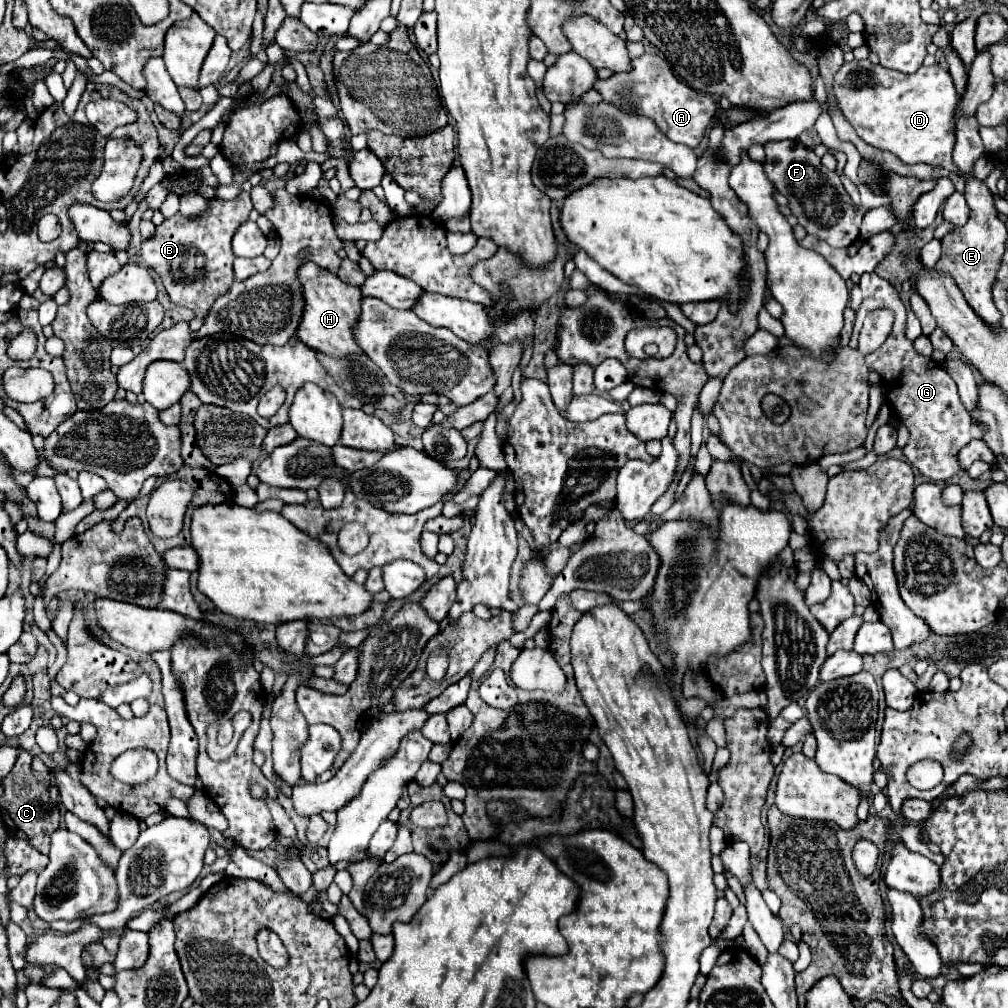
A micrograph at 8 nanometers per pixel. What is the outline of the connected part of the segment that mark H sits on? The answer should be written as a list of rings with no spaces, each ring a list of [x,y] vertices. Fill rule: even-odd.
[[[307,261],[299,267],[297,279],[303,287],[303,301],[305,301],[303,319],[299,323],[297,337],[307,347],[323,351],[323,353],[333,355],[333,357],[345,357],[347,353],[361,353],[359,345],[353,339],[353,333],[351,333],[351,327],[359,315],[361,291],[357,291],[355,285],[341,281],[329,269],[321,269],[313,261]]]

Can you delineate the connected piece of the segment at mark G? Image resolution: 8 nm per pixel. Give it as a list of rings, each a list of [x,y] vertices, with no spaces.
[[[863,273],[859,287],[863,289],[863,303],[857,311],[855,329],[853,329],[849,347],[857,349],[859,331],[861,331],[861,325],[863,325],[863,319],[867,317],[867,313],[881,309],[881,307],[887,307],[889,311],[893,311],[895,323],[893,323],[889,337],[877,351],[873,351],[865,357],[865,363],[867,367],[881,373],[883,385],[887,387],[885,389],[887,403],[891,403],[891,409],[897,413],[897,417],[911,431],[911,437],[907,441],[907,445],[903,447],[903,455],[907,457],[907,461],[915,469],[919,469],[921,475],[925,475],[933,481],[947,481],[949,477],[953,477],[959,471],[957,451],[961,447],[965,447],[965,443],[971,441],[971,435],[969,435],[971,415],[963,407],[959,393],[957,393],[957,385],[951,379],[951,375],[941,367],[933,367],[931,359],[917,355],[917,351],[913,349],[913,343],[905,339],[907,313],[899,299],[899,293],[893,289],[893,285],[885,279],[881,279],[877,273]]]

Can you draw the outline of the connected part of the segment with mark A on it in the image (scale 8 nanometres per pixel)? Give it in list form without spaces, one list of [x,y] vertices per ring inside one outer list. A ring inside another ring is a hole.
[[[645,53],[643,57],[633,59],[629,71],[613,73],[609,79],[597,79],[593,89],[603,95],[605,103],[613,103],[625,113],[651,119],[657,129],[661,129],[671,141],[683,143],[691,149],[699,147],[705,129],[709,127],[715,115],[715,101],[709,95],[697,93],[685,83],[677,81],[667,59],[659,55]]]

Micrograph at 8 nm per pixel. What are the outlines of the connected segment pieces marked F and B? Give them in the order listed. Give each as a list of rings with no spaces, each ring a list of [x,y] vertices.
[[[769,141],[765,143],[765,153],[765,173],[779,193],[789,199],[789,207],[799,219],[799,225],[803,225],[807,233],[819,233],[831,247],[849,247],[859,235],[865,211],[853,205],[837,173],[827,171],[819,157],[797,141]]]
[[[241,191],[231,201],[211,199],[211,207],[213,213],[197,219],[187,219],[179,213],[165,219],[155,229],[155,235],[141,243],[141,257],[145,259],[147,267],[151,267],[159,275],[169,299],[197,313],[195,319],[189,321],[191,333],[197,333],[197,329],[201,329],[203,313],[215,303],[215,299],[231,289],[235,281],[235,255],[231,251],[231,237],[235,235],[239,225],[249,219],[249,213],[253,209],[247,191]]]

